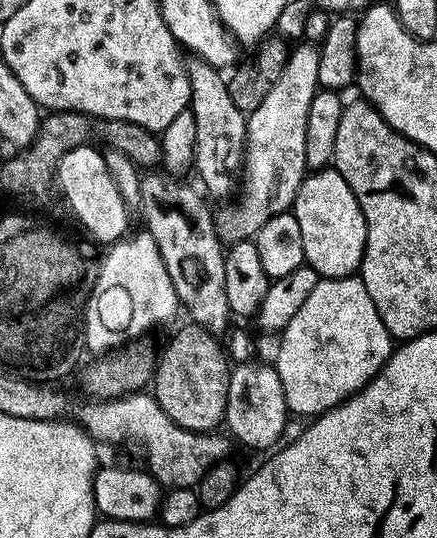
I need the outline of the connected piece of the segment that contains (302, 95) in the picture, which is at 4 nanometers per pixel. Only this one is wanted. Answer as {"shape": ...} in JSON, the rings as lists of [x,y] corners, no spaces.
{"shape":[[[298,45],[291,49],[288,64],[284,72],[280,72],[280,80],[272,84],[272,92],[268,92],[260,108],[253,110],[247,117],[246,156],[240,175],[240,189],[236,194],[238,202],[231,201],[226,204],[231,206],[226,206],[214,214],[215,229],[219,235],[230,234],[230,242],[253,239],[255,232],[268,219],[287,213],[293,207],[296,192],[307,176],[308,169],[304,158],[305,132],[308,108],[312,105],[315,91],[319,89],[320,60],[317,45]]]}

